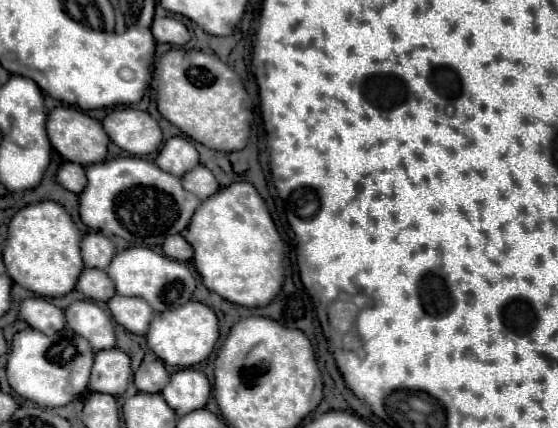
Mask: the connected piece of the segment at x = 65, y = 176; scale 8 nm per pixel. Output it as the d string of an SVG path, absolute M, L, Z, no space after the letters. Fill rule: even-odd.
M63 163L57 171L57 181L73 191L73 193L81 193L83 187L87 185L87 177L85 177L85 169L83 165L77 165L77 163Z

